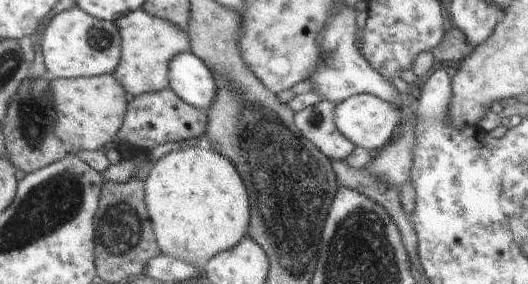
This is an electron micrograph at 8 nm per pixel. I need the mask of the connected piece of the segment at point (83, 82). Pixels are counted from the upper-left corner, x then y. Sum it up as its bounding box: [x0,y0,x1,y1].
[49,75,127,150]

